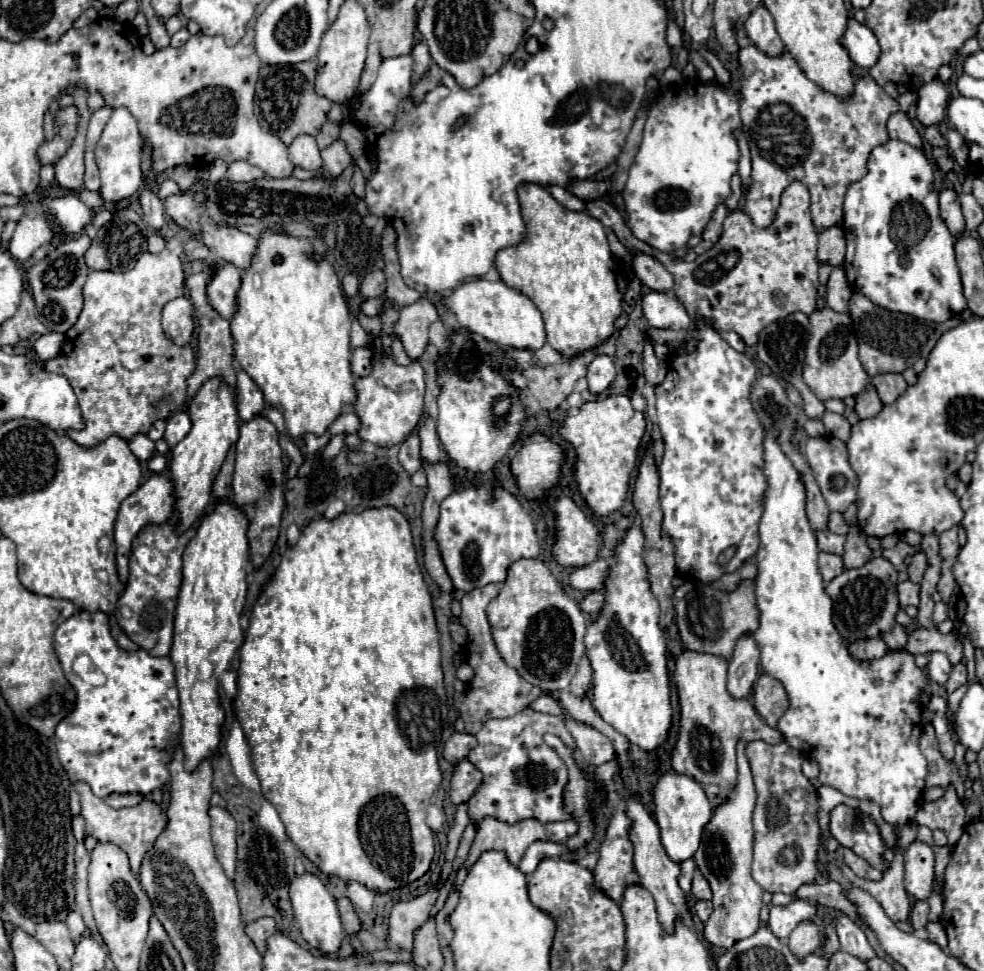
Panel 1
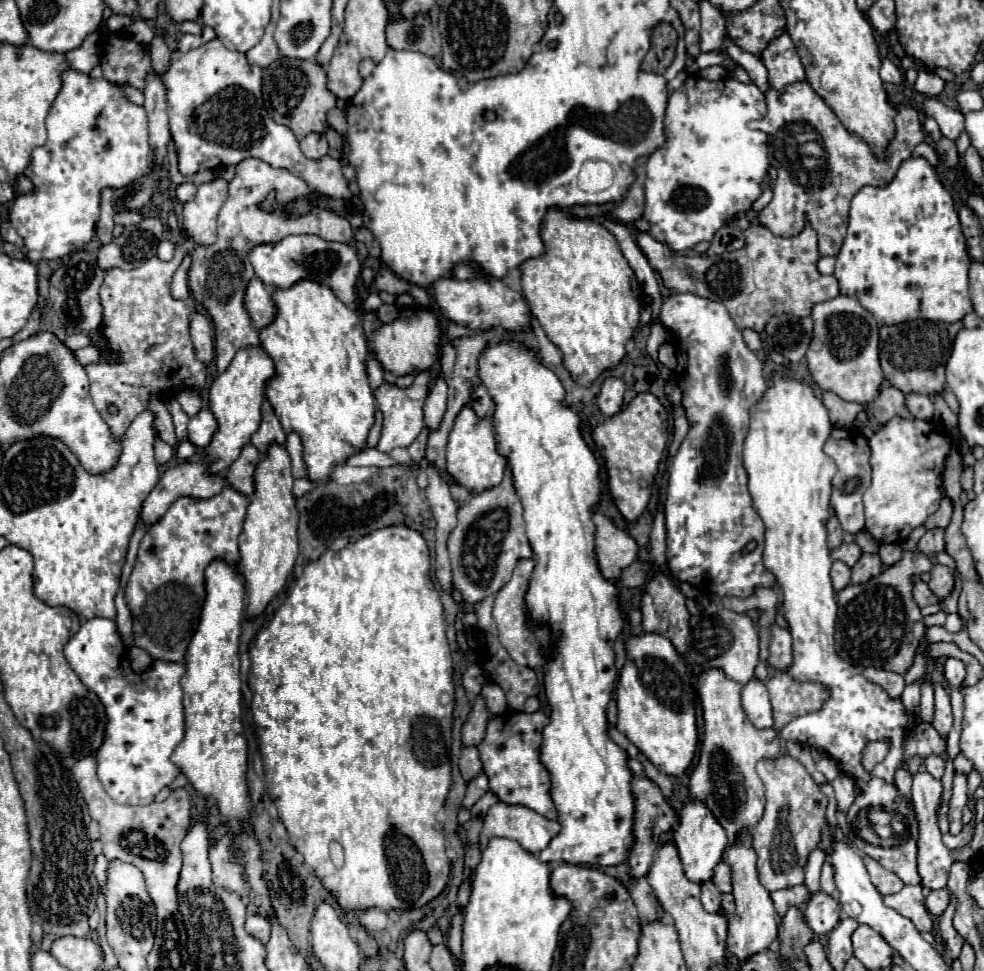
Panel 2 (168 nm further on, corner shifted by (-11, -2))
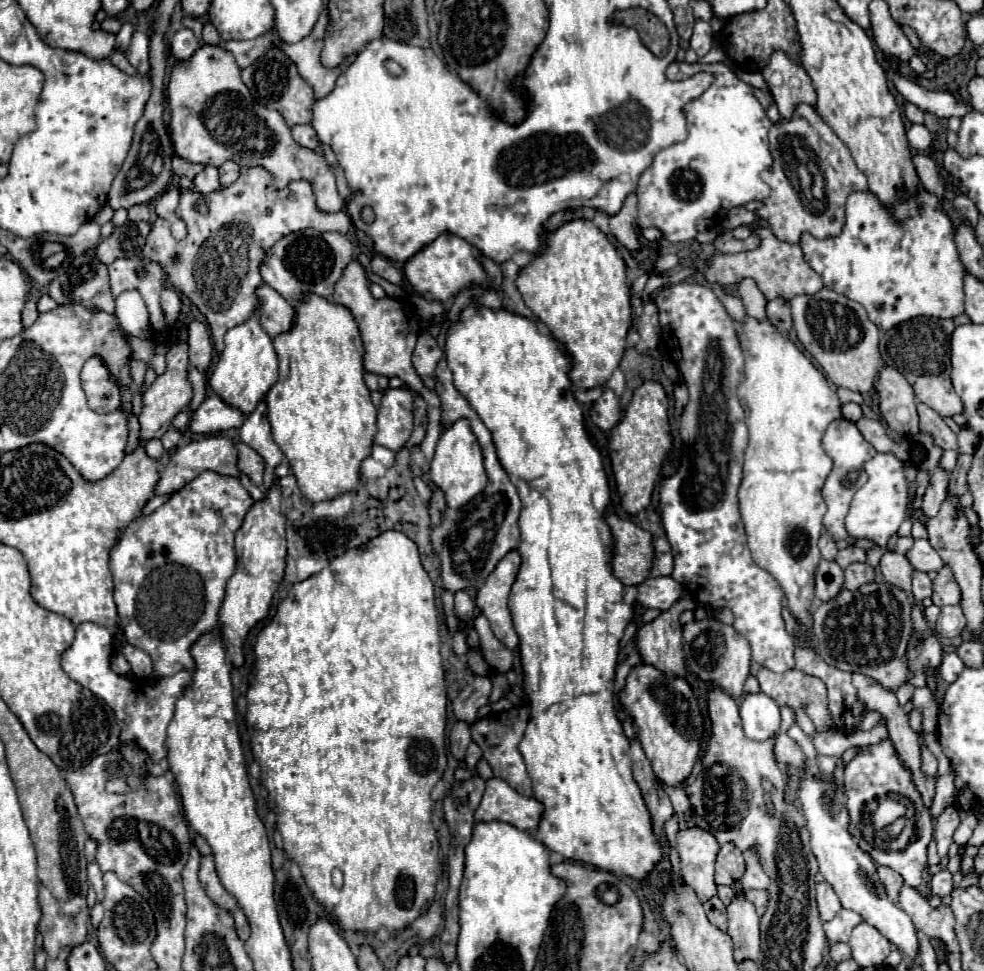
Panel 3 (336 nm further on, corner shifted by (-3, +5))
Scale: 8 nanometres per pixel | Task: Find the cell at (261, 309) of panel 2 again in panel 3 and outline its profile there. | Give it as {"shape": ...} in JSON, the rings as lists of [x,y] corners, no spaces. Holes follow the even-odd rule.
{"shape":[[[259,285],[255,289],[255,295],[257,295],[257,309],[261,313],[261,327],[265,329],[265,333],[269,337],[275,337],[283,331],[287,331],[291,327],[291,321],[293,321],[293,305],[283,299],[277,291],[273,291],[269,285]]]}

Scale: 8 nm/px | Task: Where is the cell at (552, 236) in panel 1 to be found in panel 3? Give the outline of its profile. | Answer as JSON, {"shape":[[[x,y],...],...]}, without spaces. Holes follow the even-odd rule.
{"shape":[[[575,219],[555,231],[547,231],[545,249],[541,249],[541,253],[537,253],[535,259],[519,271],[515,285],[523,295],[525,305],[539,321],[549,327],[553,339],[569,355],[569,379],[573,381],[573,385],[583,391],[605,385],[623,357],[625,337],[631,327],[631,289],[627,283],[625,263],[607,235],[599,231],[589,219]]]}

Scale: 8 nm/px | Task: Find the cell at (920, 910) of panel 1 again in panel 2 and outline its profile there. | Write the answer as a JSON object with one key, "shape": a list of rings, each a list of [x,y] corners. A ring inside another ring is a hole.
{"shape":[[[943,888],[943,890],[933,890],[933,892],[927,896],[927,900],[925,900],[927,910],[929,910],[933,916],[941,916],[943,910],[949,906],[949,898],[951,898],[951,892],[949,892],[947,888]]]}

